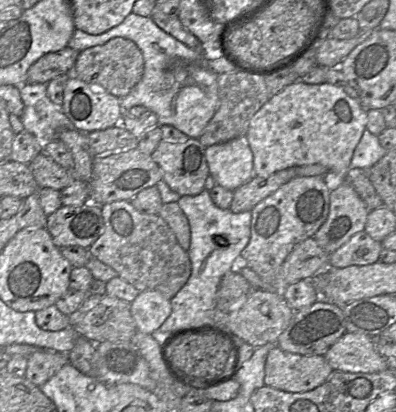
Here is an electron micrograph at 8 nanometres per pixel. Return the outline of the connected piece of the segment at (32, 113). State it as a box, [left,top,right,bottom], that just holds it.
[20,84,75,142]

